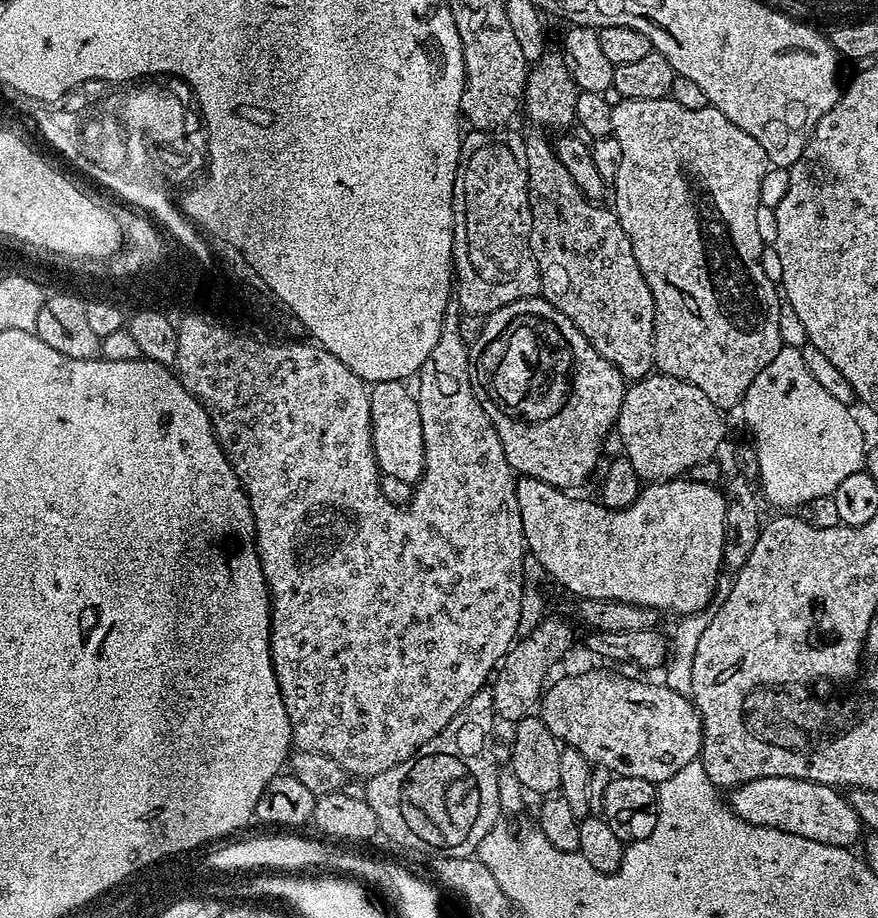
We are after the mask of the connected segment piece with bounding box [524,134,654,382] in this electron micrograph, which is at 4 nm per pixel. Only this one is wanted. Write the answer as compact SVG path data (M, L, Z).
M524 136L526 162L528 163L528 201L532 215L532 233L530 246L532 256L536 259L536 268L540 272L540 292L543 299L550 301L576 329L590 342L606 362L619 370L625 381L635 382L644 379L653 371L654 346L654 298L622 230L615 211L602 208L599 203L592 203L584 196L582 190L574 184L570 173L556 157L555 147L547 144L540 136Z

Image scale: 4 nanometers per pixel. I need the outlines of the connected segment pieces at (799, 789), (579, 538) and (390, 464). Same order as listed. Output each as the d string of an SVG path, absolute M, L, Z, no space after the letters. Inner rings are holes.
M758 778L731 789L730 808L740 819L756 828L777 828L814 842L848 848L856 839L856 843L861 839L862 825L847 795L839 796L836 792L839 791L833 785L798 778Z
M687 478L675 480L658 480L648 482L641 487L638 498L625 508L608 508L605 504L592 500L579 500L576 494L550 486L541 480L517 479L516 493L518 494L518 510L522 514L522 530L527 551L544 567L545 573L552 576L564 588L569 588L576 598L586 600L617 600L626 604L636 604L639 608L647 608L660 612L676 612L677 617L690 616L701 612L712 603L712 595L716 593L716 581L721 579L724 546L724 527L727 524L727 506L725 493L716 484L703 484Z
M378 380L371 385L369 412L372 415L372 449L381 473L415 486L424 473L422 414L413 389L408 389L406 385L404 380Z

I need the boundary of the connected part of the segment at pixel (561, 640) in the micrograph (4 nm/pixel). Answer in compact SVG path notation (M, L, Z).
M552 614L545 615L538 626L534 626L534 630L523 633L500 661L490 684L492 709L497 717L501 721L517 722L529 715L539 705L542 693L549 683L548 671L555 666L556 659L566 655L571 648L571 626Z

